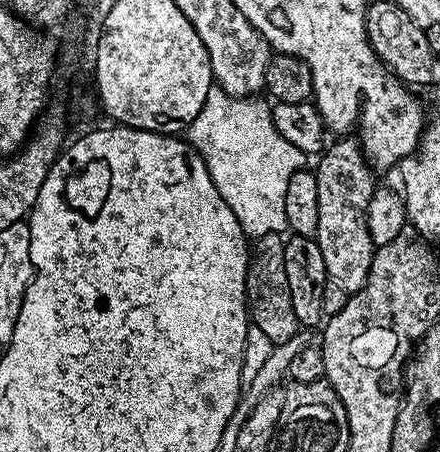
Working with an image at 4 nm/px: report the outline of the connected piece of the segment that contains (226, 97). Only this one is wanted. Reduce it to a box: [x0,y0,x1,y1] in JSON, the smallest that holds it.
[185,85,305,240]

